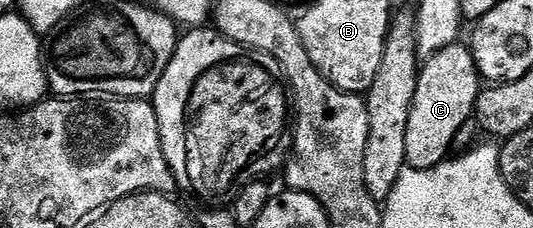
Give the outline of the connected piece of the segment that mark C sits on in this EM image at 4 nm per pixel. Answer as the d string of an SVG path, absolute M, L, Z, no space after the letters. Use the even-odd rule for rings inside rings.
M456 41L445 46L444 48L432 54L431 56L428 56L424 60L424 63L420 66L417 81L416 81L415 96L412 99L411 112L408 116L408 121L407 121L407 135L405 136L405 139L404 139L405 161L406 161L406 164L412 169L417 169L417 170L433 169L435 166L441 164L441 162L446 160L446 157L448 156L447 151L449 147L450 149L452 148L452 145L454 144L454 141L456 140L458 131L461 129L463 123L470 120L470 117L474 114L476 103L477 103L477 97L481 90L481 76L477 69L476 63L474 63L472 50L466 44L465 46L461 44L462 42Z

